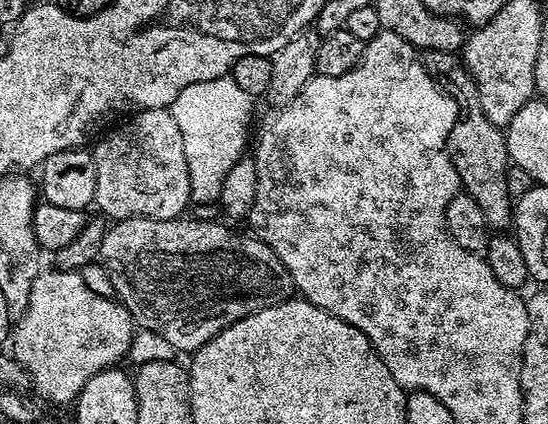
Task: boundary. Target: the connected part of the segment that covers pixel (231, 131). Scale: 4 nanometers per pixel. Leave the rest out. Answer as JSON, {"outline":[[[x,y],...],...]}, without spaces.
{"outline":[[[231,75],[206,83],[190,83],[190,87],[186,87],[180,92],[178,99],[174,99],[170,112],[174,123],[178,123],[178,131],[182,131],[182,143],[186,147],[186,167],[190,175],[191,200],[195,204],[197,201],[200,205],[215,206],[219,202],[226,175],[238,164],[241,157],[245,156],[247,149],[244,148],[247,145],[249,148],[248,124],[252,121],[252,105],[254,105],[254,98],[246,95],[242,87],[238,87],[238,83],[234,83]]]}

